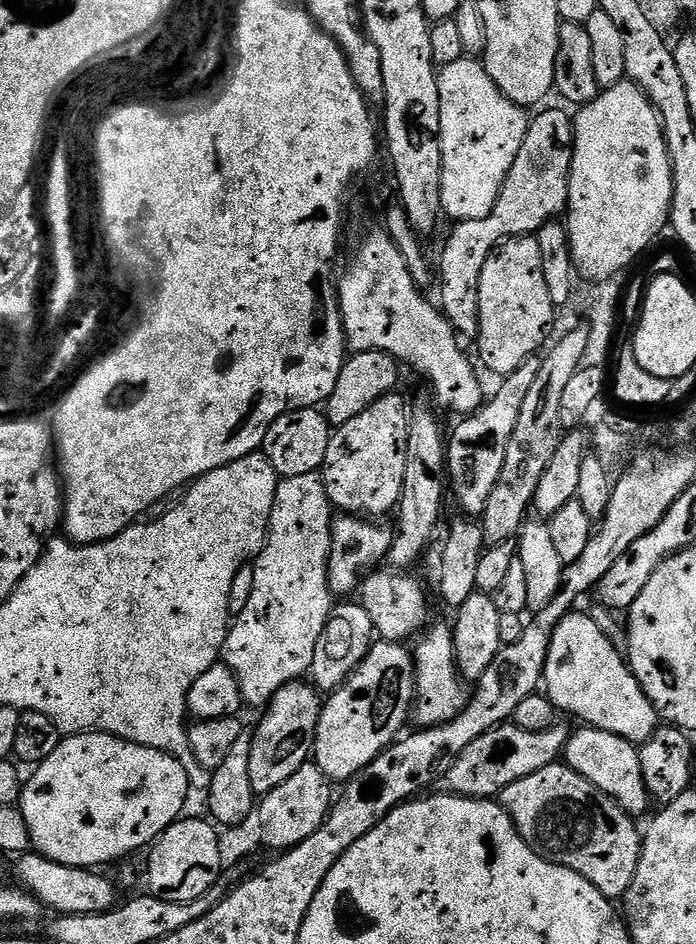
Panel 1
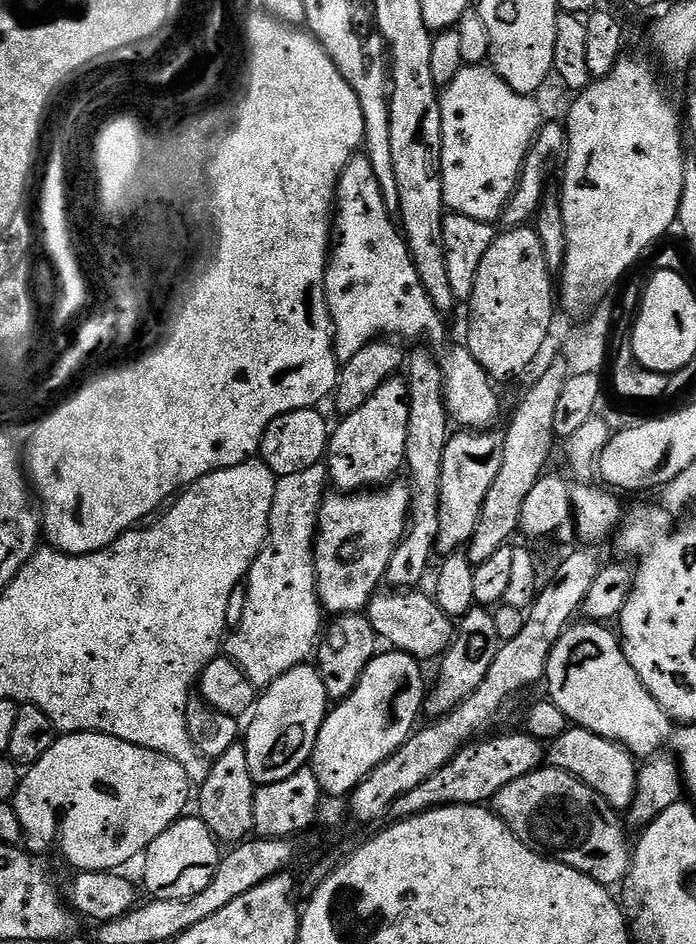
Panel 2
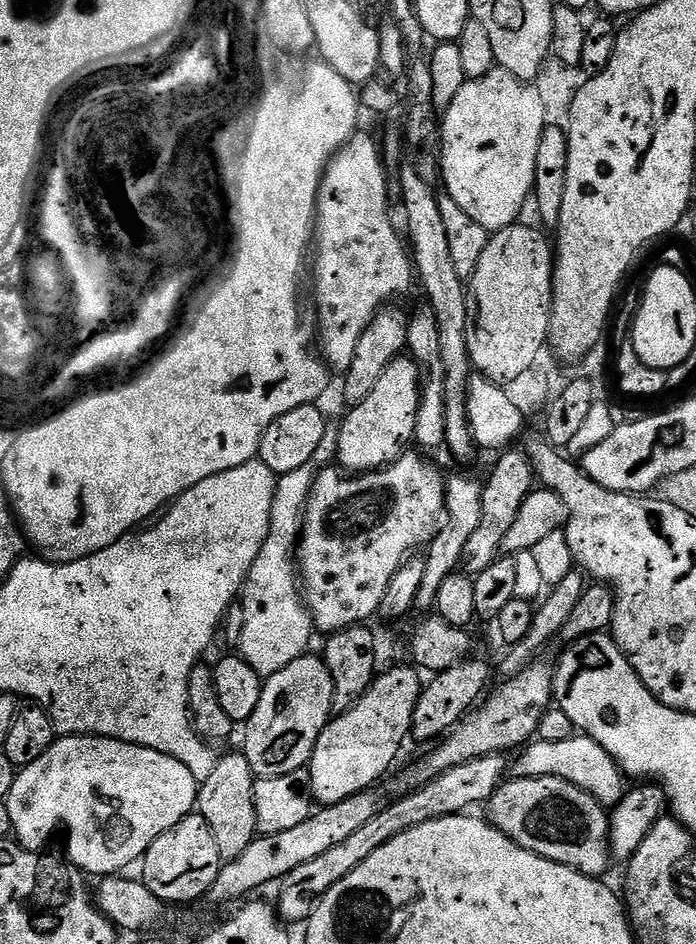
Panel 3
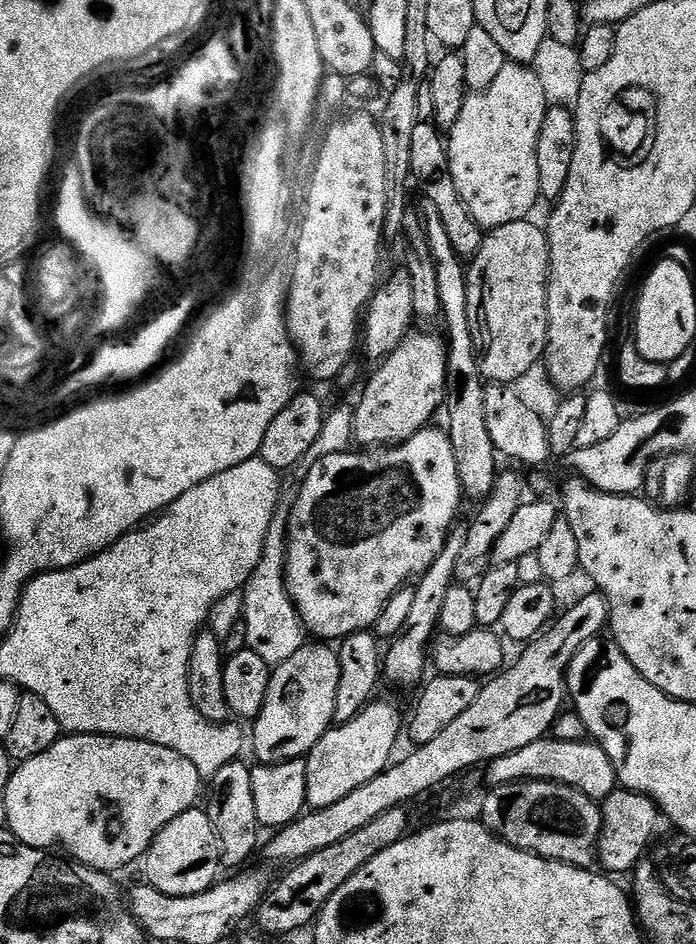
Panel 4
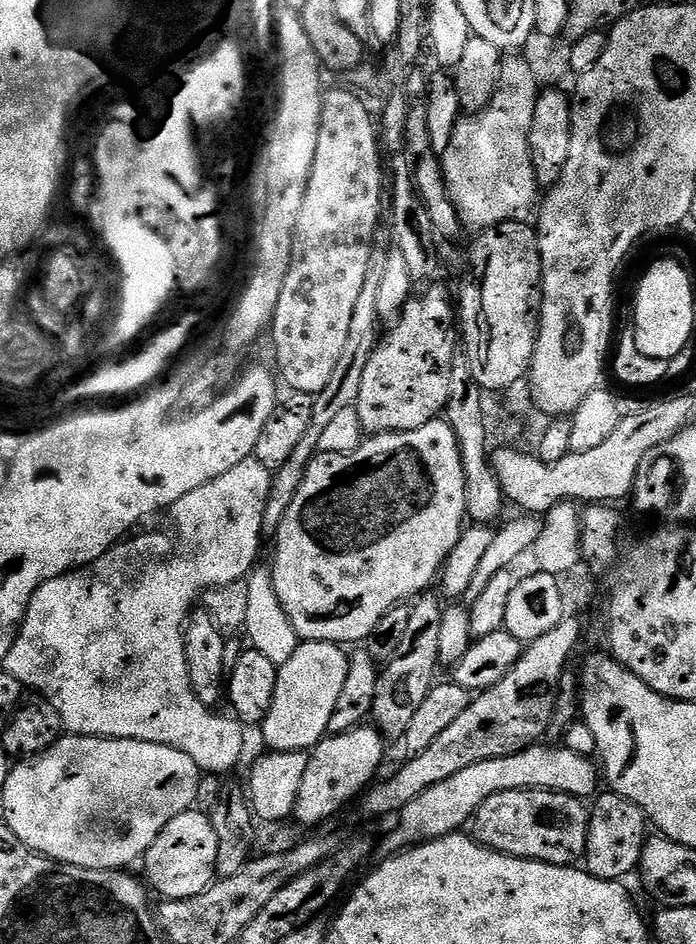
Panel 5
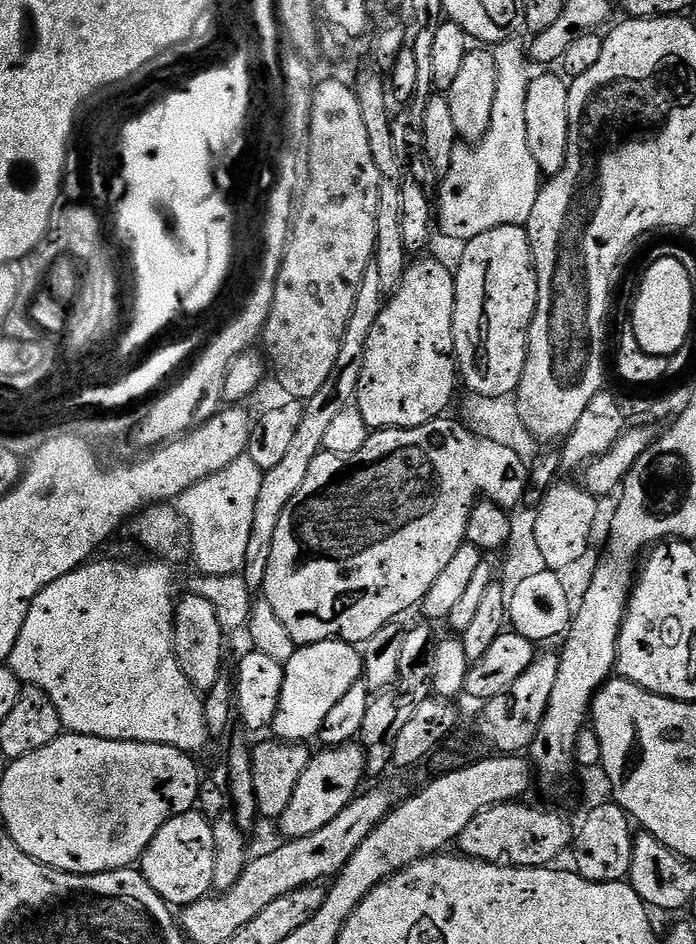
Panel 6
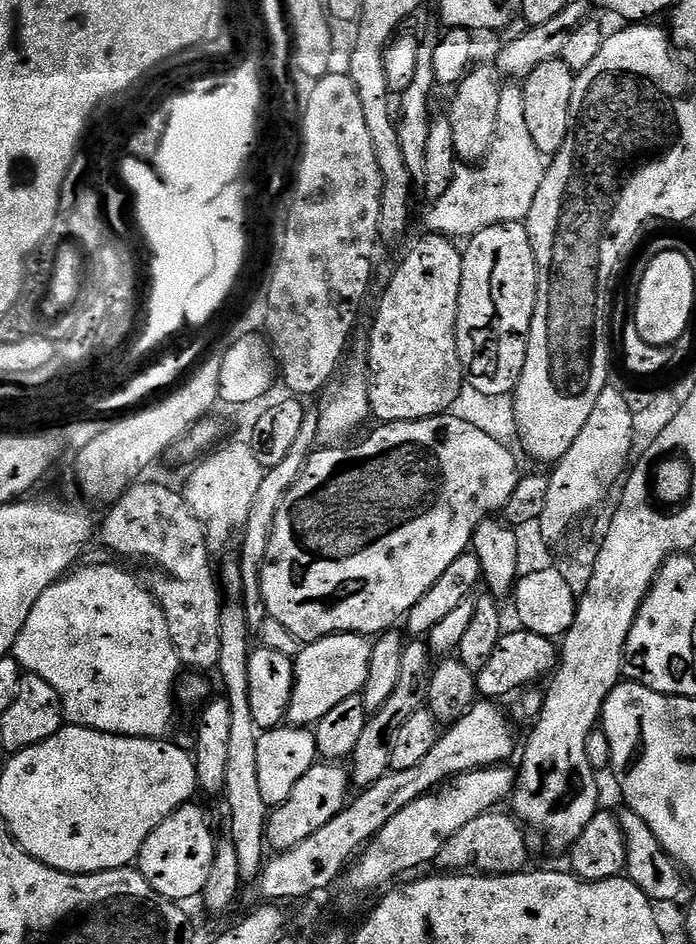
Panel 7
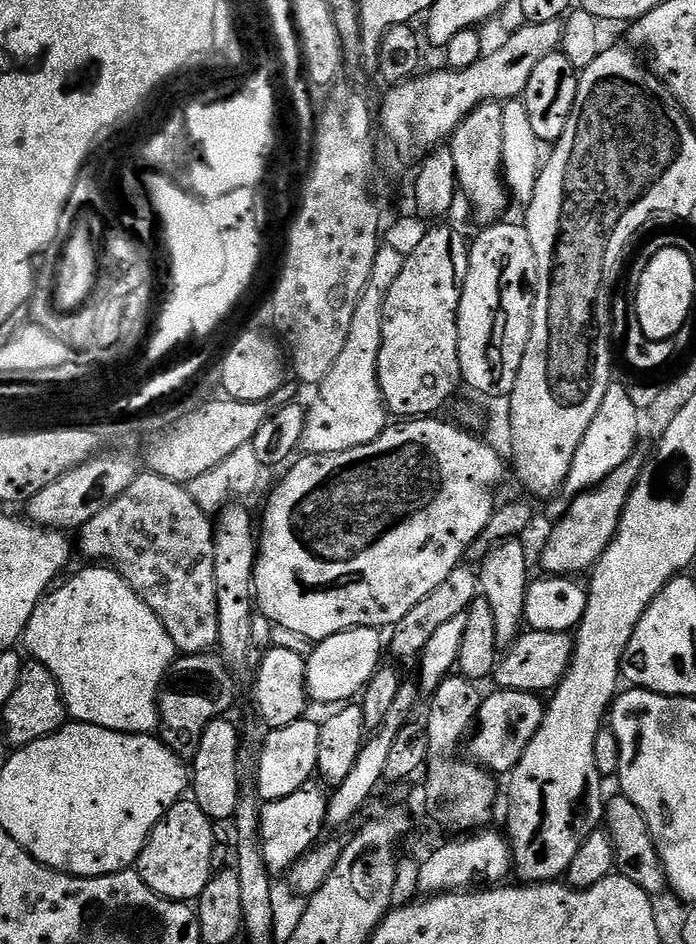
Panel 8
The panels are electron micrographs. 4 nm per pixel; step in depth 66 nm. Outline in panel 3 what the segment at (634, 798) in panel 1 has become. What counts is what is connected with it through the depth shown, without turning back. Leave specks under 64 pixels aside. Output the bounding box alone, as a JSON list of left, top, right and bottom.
[514,734,626,810]

